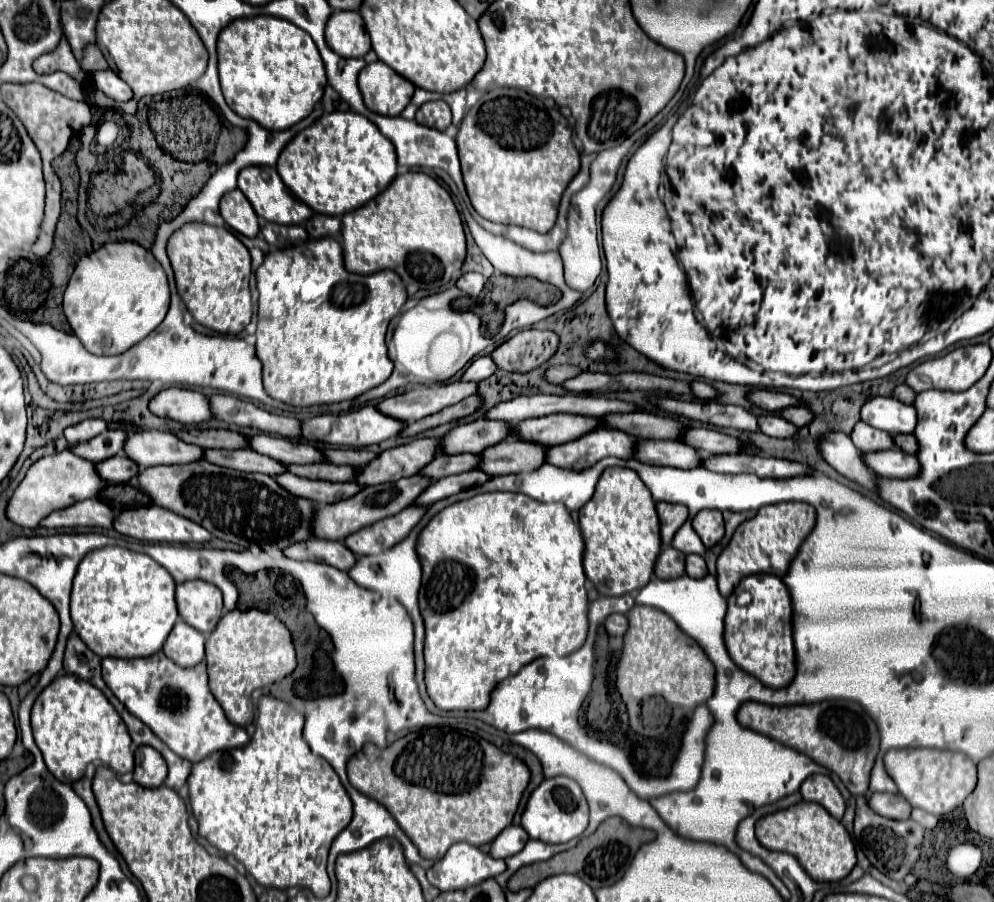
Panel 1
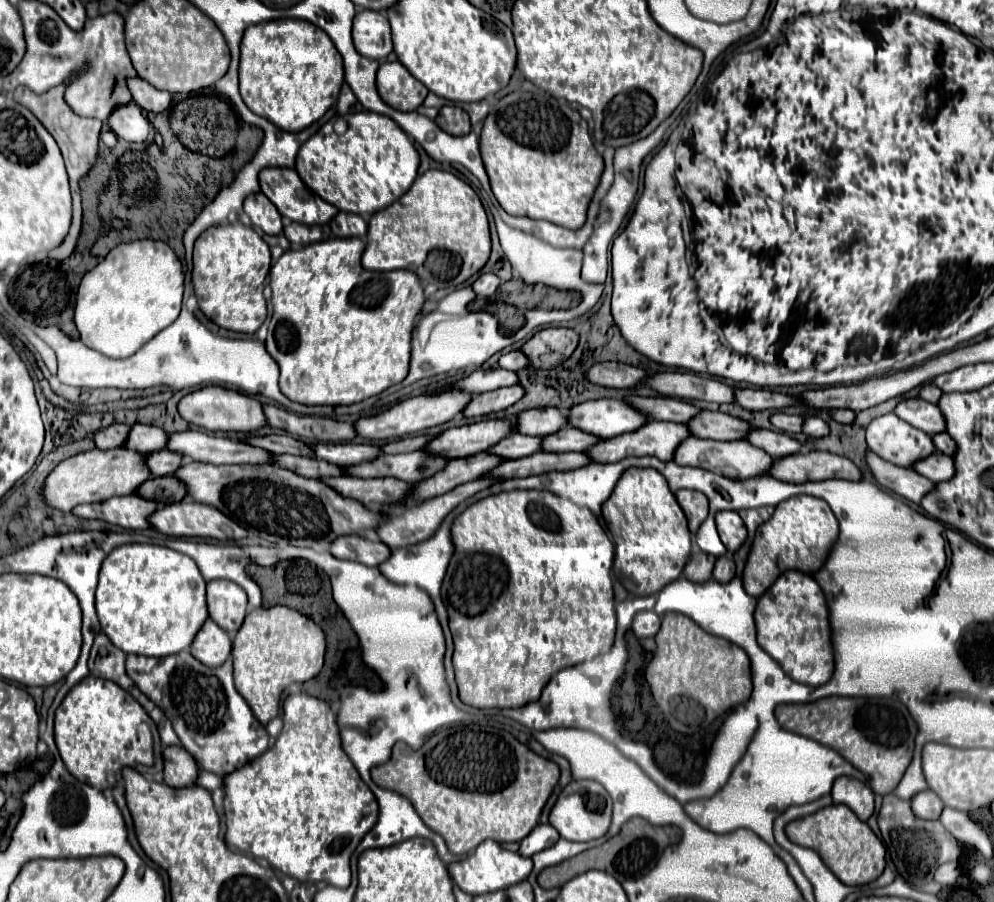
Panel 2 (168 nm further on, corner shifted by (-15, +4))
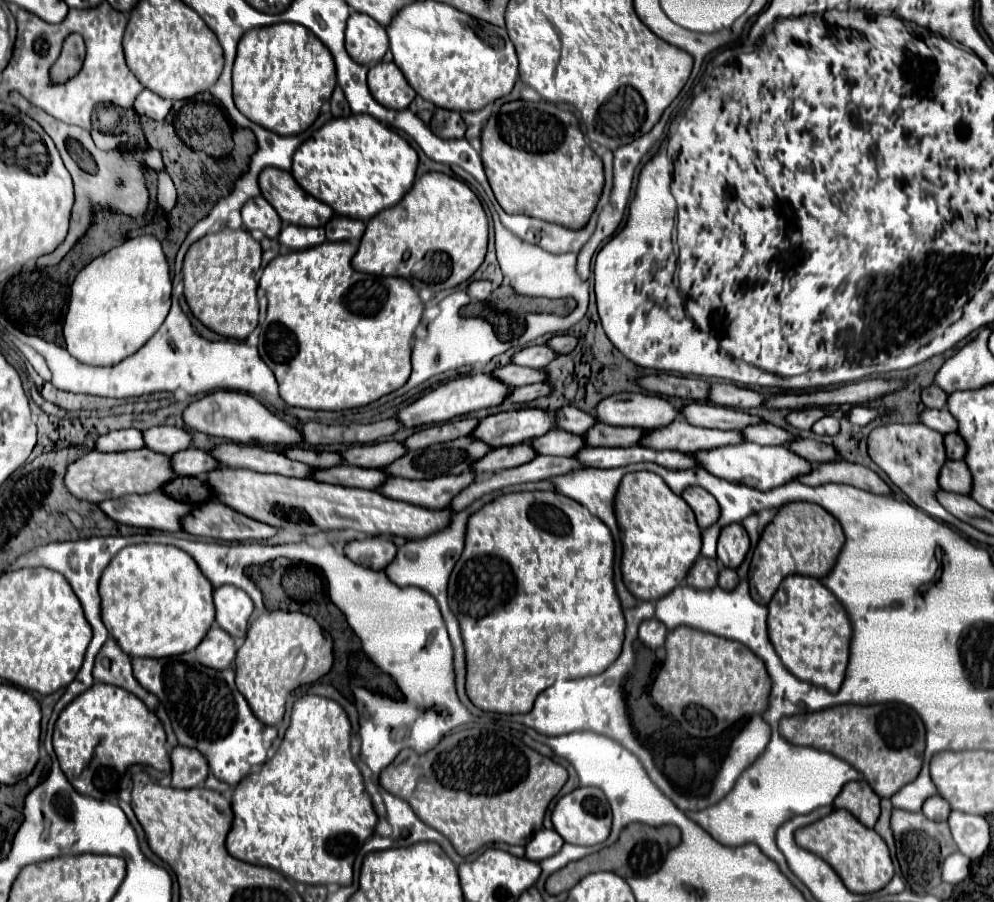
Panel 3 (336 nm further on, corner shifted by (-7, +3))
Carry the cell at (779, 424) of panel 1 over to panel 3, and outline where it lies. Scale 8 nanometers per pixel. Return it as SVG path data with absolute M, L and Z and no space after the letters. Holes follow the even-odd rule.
M823 417L811 429L815 435L835 435L839 431L839 419L837 417Z

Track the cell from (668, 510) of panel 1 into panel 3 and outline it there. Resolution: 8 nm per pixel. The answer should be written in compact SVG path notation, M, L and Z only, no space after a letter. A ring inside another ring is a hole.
M689 487L681 493L681 497L685 499L685 503L691 505L695 517L697 517L697 525L701 529L707 529L709 525L713 525L719 517L719 505L715 503L715 499L701 487Z

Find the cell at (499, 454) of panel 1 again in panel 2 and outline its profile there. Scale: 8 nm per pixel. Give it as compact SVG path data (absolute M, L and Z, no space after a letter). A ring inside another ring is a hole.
M565 426L563 430L559 430L559 434L551 434L543 438L543 450L545 452L585 452L591 446L595 446L601 438L583 432L579 428L573 426Z

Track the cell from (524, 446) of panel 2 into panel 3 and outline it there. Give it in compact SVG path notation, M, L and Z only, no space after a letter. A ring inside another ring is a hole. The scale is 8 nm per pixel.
M549 431L547 435L541 435L539 439L529 441L531 447L535 447L537 455L575 455L579 449L583 449L581 435L565 433L565 431Z

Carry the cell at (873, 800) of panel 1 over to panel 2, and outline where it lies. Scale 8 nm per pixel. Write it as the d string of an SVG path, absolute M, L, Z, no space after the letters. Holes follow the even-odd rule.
M925 790L925 792L919 792L913 800L911 800L911 808L913 808L913 814L917 818L923 818L923 820L937 820L941 816L941 810L943 810L943 802L939 796L935 796L931 790Z

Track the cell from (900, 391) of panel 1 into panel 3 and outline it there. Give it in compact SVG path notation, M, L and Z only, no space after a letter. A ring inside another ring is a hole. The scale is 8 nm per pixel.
M929 385L921 391L921 401L925 403L925 407L943 409L947 403L947 393L943 389L939 389L937 385Z

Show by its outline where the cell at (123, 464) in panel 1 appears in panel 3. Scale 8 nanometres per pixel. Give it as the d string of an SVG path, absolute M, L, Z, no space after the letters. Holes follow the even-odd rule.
M193 447L171 457L171 469L181 477L185 477L185 475L201 477L215 467L219 467L219 463L209 453L205 453L201 449L193 449Z

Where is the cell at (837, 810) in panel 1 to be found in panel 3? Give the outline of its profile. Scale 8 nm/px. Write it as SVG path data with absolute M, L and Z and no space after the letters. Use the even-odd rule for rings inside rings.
M865 781L847 783L839 793L839 799L833 801L833 807L851 811L865 827L873 827L879 817L879 797Z

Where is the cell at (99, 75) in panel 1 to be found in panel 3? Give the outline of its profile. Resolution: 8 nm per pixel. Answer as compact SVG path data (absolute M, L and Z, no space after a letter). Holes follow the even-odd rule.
M143 89L137 99L135 99L135 105L133 109L139 113L139 115L147 115L151 119L165 119L169 109L171 109L171 101L169 99L163 99L159 95L155 95L153 91L149 89Z

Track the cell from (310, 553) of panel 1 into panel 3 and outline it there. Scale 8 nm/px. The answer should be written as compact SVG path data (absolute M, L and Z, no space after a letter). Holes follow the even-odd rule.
M365 537L365 539L349 541L343 551L351 561L363 567L383 569L393 561L397 547L389 537Z

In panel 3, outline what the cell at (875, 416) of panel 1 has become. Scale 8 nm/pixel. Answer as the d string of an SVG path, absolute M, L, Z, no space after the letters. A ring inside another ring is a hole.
M923 409L919 413L919 421L925 427L929 427L933 431L939 431L943 435L951 433L951 431L957 431L957 423L947 409Z

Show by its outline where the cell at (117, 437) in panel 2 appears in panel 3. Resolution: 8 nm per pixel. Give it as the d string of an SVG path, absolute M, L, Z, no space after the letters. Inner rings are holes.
M137 429L109 431L95 441L95 449L99 451L129 451L129 449L141 449L141 447L143 447L143 437L141 437L141 431Z

